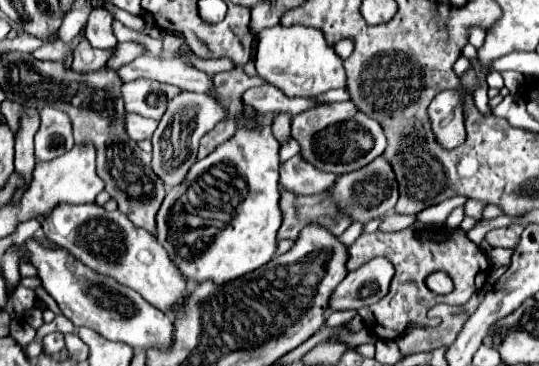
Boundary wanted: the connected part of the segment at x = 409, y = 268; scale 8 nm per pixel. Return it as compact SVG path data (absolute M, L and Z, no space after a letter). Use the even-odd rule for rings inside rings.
M402 229L396 233L382 233L376 231L372 235L360 235L350 247L348 247L348 271L354 271L362 263L366 263L372 257L388 257L392 265L396 267L396 275L390 283L390 293L378 303L360 309L358 313L364 319L364 325L368 325L370 331L378 339L398 339L410 325L418 323L422 327L436 327L440 325L440 319L428 319L428 309L434 303L448 303L448 305L464 305L474 293L478 293L488 277L488 257L480 251L480 247L468 239L464 229L450 229L444 239L432 239L426 237L426 229ZM424 271L446 271L454 281L454 291L448 295L436 295L426 289L424 285Z

